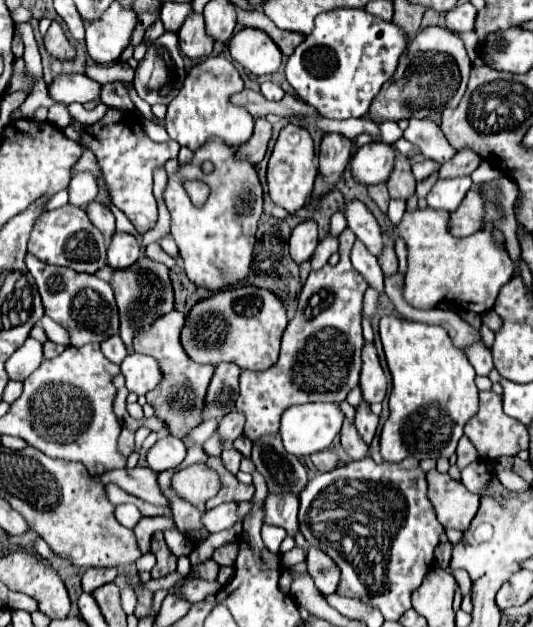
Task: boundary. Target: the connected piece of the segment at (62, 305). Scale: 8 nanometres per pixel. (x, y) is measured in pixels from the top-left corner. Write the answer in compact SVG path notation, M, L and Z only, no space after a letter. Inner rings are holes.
M27 255L25 263L39 287L45 315L49 315L53 321L57 321L67 329L71 347L101 343L111 335L119 333L119 313L117 313L113 289L107 281L91 273L77 273L71 267L47 265L33 255Z

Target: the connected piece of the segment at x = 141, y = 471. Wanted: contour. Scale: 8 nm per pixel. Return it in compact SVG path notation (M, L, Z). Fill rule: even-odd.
M135 467L135 469L111 469L107 473L103 473L101 483L117 483L121 489L125 489L127 493L153 503L153 505L161 505L161 507L169 507L167 505L167 497L163 495L163 491L157 485L157 473L149 467Z

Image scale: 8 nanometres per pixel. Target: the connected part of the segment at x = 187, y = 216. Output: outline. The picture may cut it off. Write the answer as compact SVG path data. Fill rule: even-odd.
M207 141L203 149L193 153L189 163L179 165L177 171L169 175L163 197L171 213L171 235L185 263L185 273L195 285L219 291L223 287L233 287L247 277L253 261L257 221L263 213L263 187L255 165L243 161L239 149L227 147L223 141ZM205 159L211 159L215 165L215 171L209 175L201 173L201 161ZM183 179L197 179L209 185L211 193L203 207L191 203L183 189Z

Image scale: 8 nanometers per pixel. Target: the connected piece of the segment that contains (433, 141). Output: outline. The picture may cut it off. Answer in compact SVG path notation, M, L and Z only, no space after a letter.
M411 119L403 137L413 143L423 157L433 159L437 163L449 161L455 155L455 149L445 139L441 127L431 119Z

